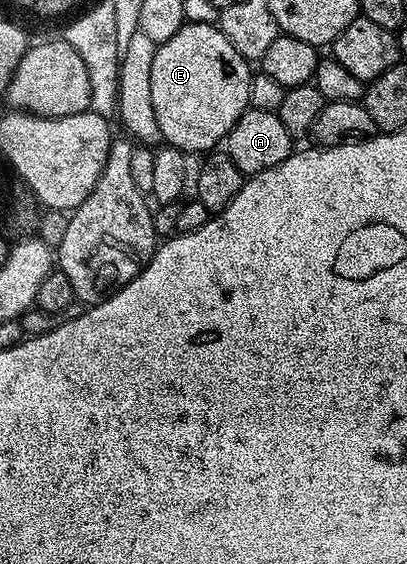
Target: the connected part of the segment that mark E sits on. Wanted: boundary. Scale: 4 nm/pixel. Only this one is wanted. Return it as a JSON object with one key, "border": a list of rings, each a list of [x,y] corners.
{"border":[[[183,23],[180,31],[172,35],[172,39],[163,41],[157,46],[152,62],[152,104],[161,140],[167,146],[181,149],[186,155],[202,152],[205,154],[221,146],[240,119],[240,115],[250,108],[251,76],[251,62],[242,57],[240,51],[232,47],[232,43],[228,43],[228,39],[217,24]]]}

